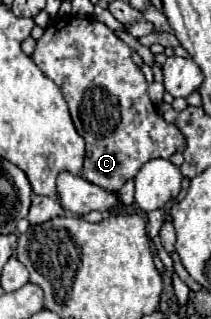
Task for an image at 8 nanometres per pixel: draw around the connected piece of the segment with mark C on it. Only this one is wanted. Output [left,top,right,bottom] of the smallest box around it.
[30,16,184,192]

